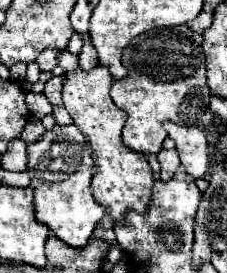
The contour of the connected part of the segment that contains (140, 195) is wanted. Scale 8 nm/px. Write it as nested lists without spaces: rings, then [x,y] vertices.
[[[95,65],[89,71],[77,67],[75,71],[63,73],[63,105],[73,117],[73,123],[85,135],[87,145],[91,147],[91,157],[95,161],[95,173],[91,189],[95,201],[101,203],[113,219],[119,219],[125,211],[145,211],[149,205],[149,193],[153,189],[153,177],[147,163],[147,157],[135,151],[129,151],[121,141],[121,129],[127,121],[125,111],[117,109],[109,97],[113,75],[105,65]]]

